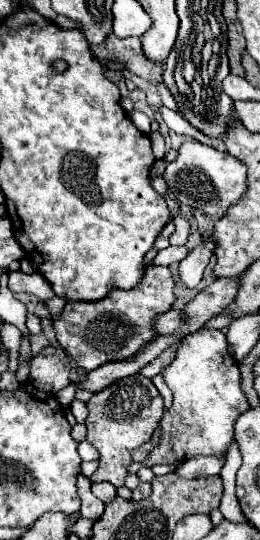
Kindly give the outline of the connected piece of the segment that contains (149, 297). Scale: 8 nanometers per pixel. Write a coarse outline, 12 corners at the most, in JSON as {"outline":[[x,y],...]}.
{"outline":[[149,266],[143,284],[69,302],[53,320],[83,370],[133,358],[171,310],[175,280]]}

